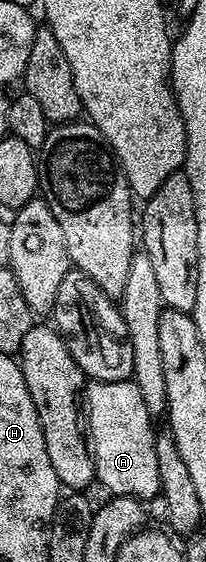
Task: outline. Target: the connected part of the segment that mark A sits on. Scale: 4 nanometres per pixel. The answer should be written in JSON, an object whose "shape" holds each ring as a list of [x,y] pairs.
{"shape":[[[132,379],[86,383],[83,389],[83,420],[87,425],[89,451],[93,453],[96,483],[101,483],[110,497],[132,496],[140,502],[147,502],[160,493],[154,421],[147,406],[143,406],[139,386]]]}

